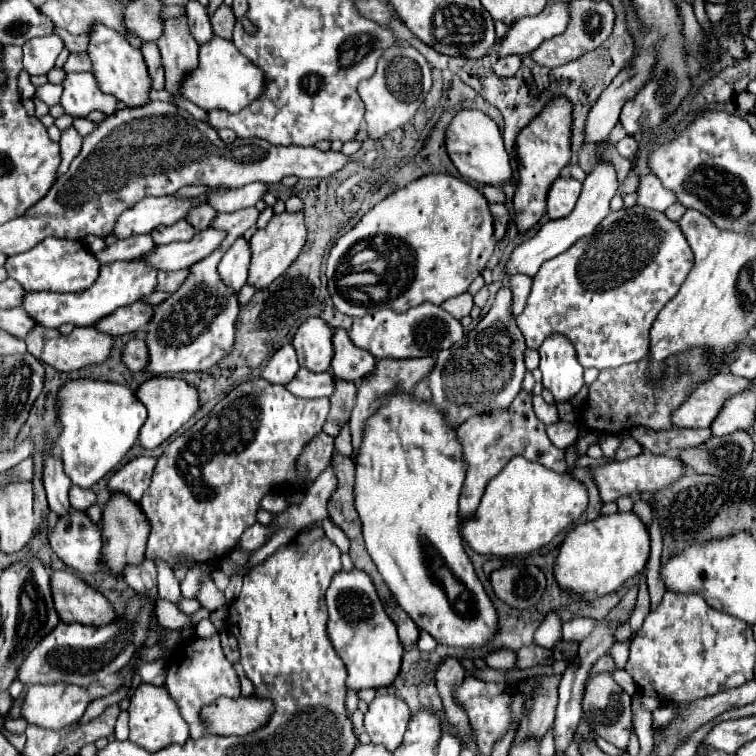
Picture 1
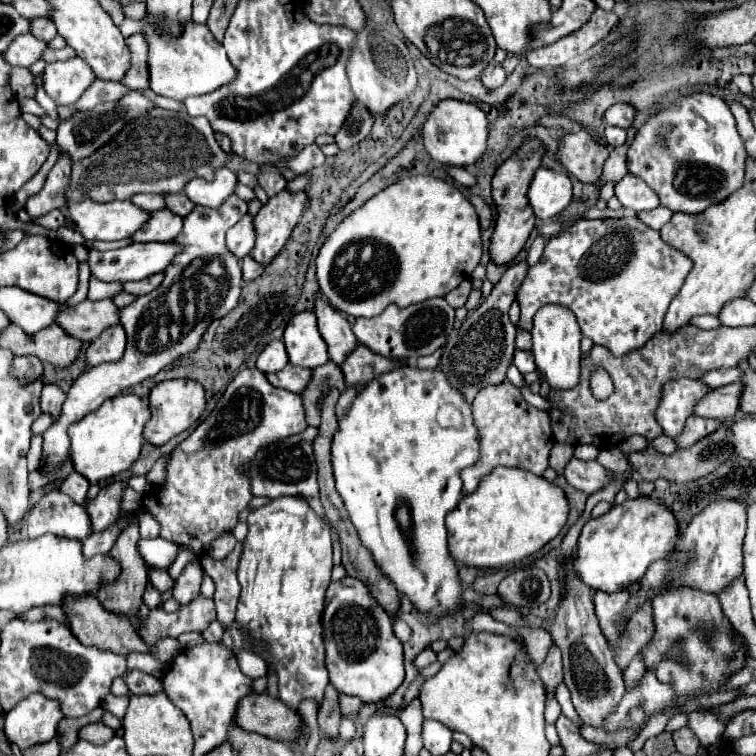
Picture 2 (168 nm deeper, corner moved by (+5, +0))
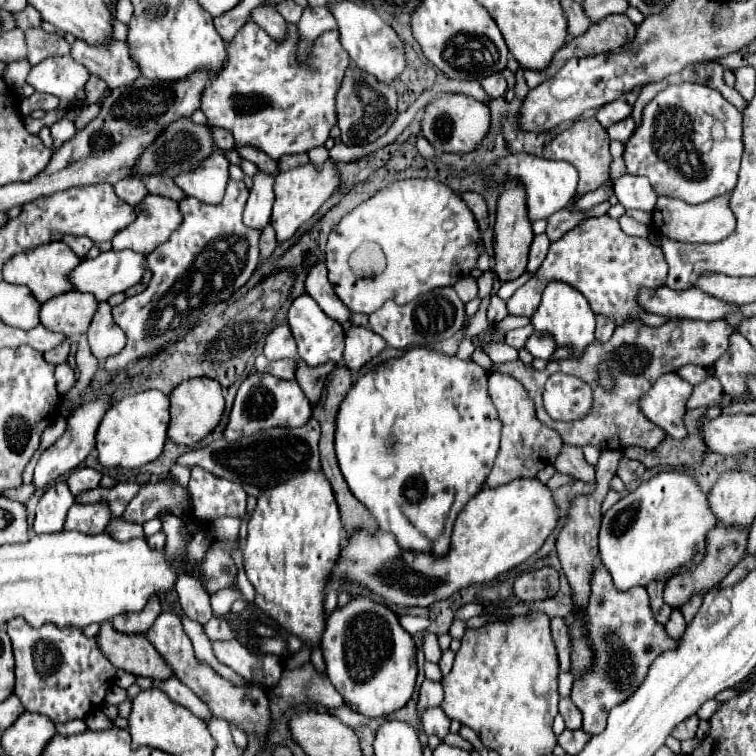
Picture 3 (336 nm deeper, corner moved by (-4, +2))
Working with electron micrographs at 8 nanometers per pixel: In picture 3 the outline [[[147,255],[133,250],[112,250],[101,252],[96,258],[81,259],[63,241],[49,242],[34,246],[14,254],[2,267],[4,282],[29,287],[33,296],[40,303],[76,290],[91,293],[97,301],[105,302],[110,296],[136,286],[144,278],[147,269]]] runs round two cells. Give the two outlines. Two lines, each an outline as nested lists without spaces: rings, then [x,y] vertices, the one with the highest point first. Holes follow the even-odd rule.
[[[54,241],[14,254],[9,261],[5,262],[1,272],[4,282],[29,287],[37,301],[45,303],[50,298],[73,291],[74,286],[69,275],[81,261],[82,259],[63,241]]]
[[[112,250],[101,252],[96,258],[85,258],[69,275],[74,290],[91,293],[97,301],[105,302],[110,296],[136,286],[144,278],[147,269],[147,255],[133,250]]]

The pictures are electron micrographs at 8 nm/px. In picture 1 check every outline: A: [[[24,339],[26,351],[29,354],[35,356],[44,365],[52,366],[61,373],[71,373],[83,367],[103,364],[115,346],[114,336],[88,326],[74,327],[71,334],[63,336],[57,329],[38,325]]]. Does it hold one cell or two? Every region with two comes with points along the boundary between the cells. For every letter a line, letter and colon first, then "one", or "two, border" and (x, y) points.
A: one

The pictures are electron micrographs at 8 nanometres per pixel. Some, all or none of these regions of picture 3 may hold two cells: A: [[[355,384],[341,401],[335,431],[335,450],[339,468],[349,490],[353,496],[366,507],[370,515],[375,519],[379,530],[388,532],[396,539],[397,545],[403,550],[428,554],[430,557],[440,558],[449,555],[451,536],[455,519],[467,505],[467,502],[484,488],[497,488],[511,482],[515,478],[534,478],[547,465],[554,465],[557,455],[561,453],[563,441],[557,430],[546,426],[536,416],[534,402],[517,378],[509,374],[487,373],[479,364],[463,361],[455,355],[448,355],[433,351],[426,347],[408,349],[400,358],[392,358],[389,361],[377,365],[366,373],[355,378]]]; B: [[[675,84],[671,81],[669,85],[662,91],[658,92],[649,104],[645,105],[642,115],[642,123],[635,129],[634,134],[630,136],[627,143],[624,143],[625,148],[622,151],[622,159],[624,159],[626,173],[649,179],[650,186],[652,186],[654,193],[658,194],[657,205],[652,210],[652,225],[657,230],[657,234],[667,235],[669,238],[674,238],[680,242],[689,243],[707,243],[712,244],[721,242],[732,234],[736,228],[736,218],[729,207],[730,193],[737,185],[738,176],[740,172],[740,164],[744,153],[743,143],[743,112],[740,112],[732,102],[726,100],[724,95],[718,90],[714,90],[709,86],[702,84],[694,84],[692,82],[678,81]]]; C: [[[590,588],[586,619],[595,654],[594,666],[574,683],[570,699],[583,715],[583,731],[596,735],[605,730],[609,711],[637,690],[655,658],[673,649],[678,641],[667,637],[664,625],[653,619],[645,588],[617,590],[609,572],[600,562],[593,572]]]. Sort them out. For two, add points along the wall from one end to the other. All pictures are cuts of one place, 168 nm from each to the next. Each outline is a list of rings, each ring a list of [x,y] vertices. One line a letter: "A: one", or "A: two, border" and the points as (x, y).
A: two, border (489, 374), (488, 395), (502, 426), (498, 450), (492, 468), (484, 480), (484, 486)
B: two, border (729, 194), (725, 193), (694, 204), (677, 197), (659, 197)
C: one

